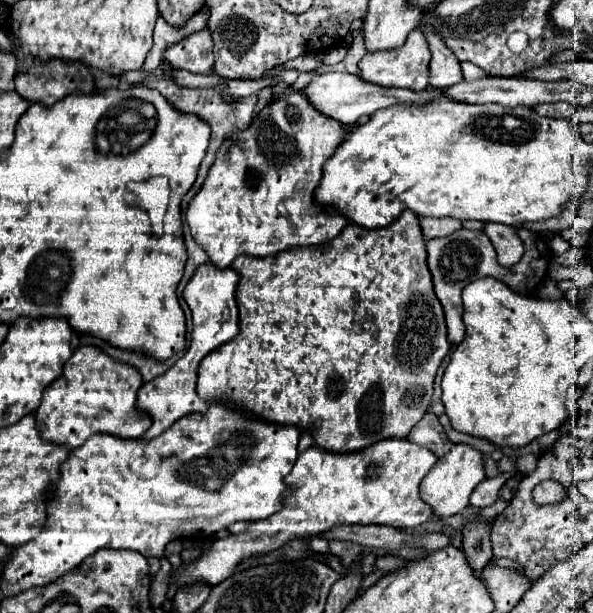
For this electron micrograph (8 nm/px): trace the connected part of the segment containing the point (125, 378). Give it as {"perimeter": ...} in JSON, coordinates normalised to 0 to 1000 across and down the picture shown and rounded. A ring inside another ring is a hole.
{"perimeter":[[[133,566],[110,592],[106,612],[73,641],[73,654],[59,674],[69,716],[126,732],[160,706],[180,706],[201,716],[238,713],[255,693],[255,684],[228,667],[238,625],[234,605],[221,595],[197,592],[164,566]]]}

